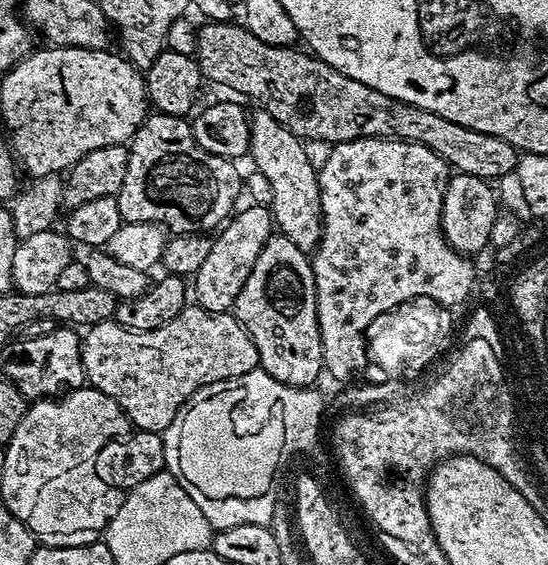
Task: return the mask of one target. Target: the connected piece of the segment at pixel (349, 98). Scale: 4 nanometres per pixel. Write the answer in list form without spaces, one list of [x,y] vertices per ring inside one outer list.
[[[202,22],[197,31],[197,51],[195,58],[202,76],[221,87],[230,87],[241,95],[257,102],[260,110],[271,113],[275,121],[282,123],[291,133],[295,133],[302,141],[318,139],[324,145],[355,141],[356,139],[406,139],[419,145],[427,145],[443,161],[448,163],[454,172],[471,177],[479,177],[486,181],[498,181],[504,174],[516,172],[519,151],[513,148],[510,140],[479,133],[475,129],[465,127],[455,119],[439,117],[427,109],[419,109],[410,103],[399,101],[395,97],[387,97],[387,93],[379,93],[379,89],[371,89],[371,85],[363,85],[363,81],[355,81],[339,69],[327,65],[322,59],[314,57],[308,50],[297,51],[296,46],[280,47],[267,45],[259,41],[240,22]]]

